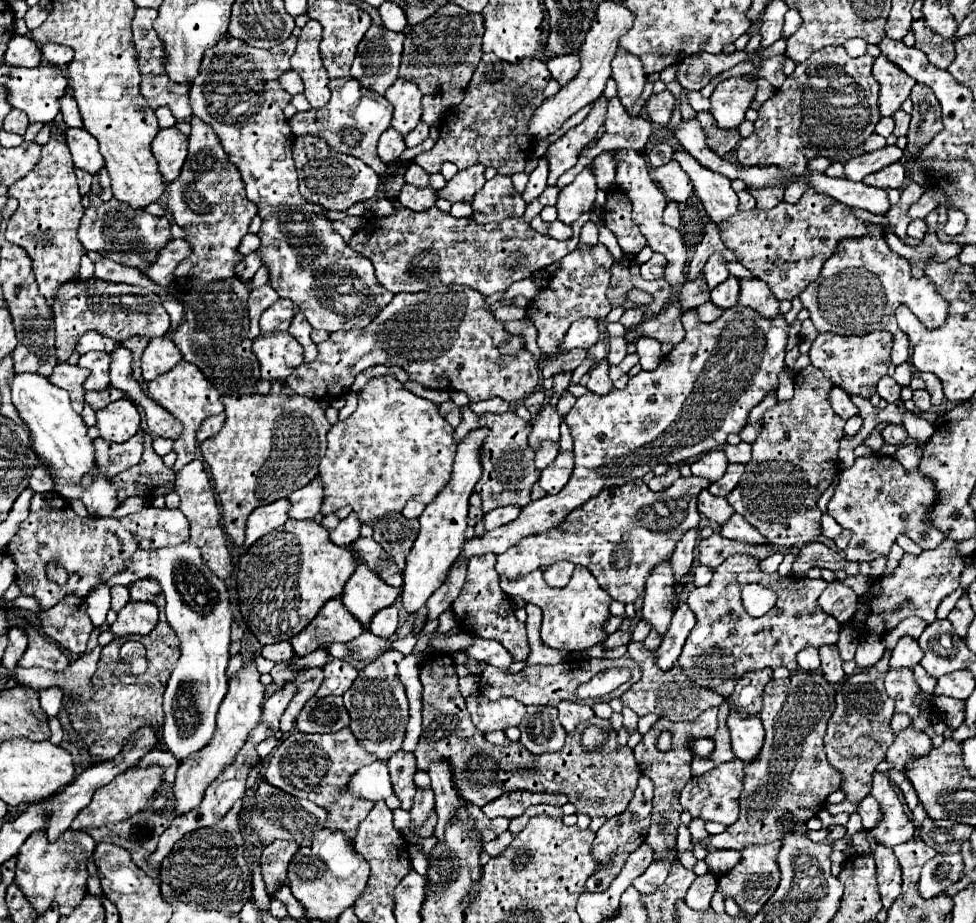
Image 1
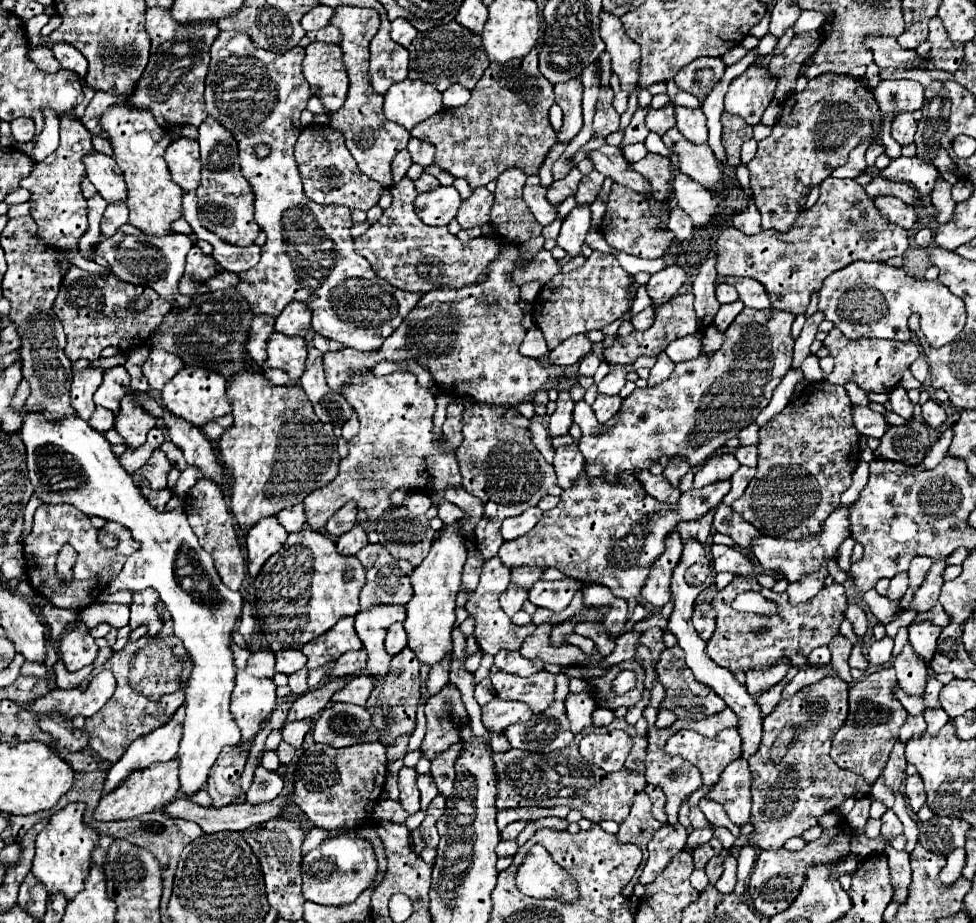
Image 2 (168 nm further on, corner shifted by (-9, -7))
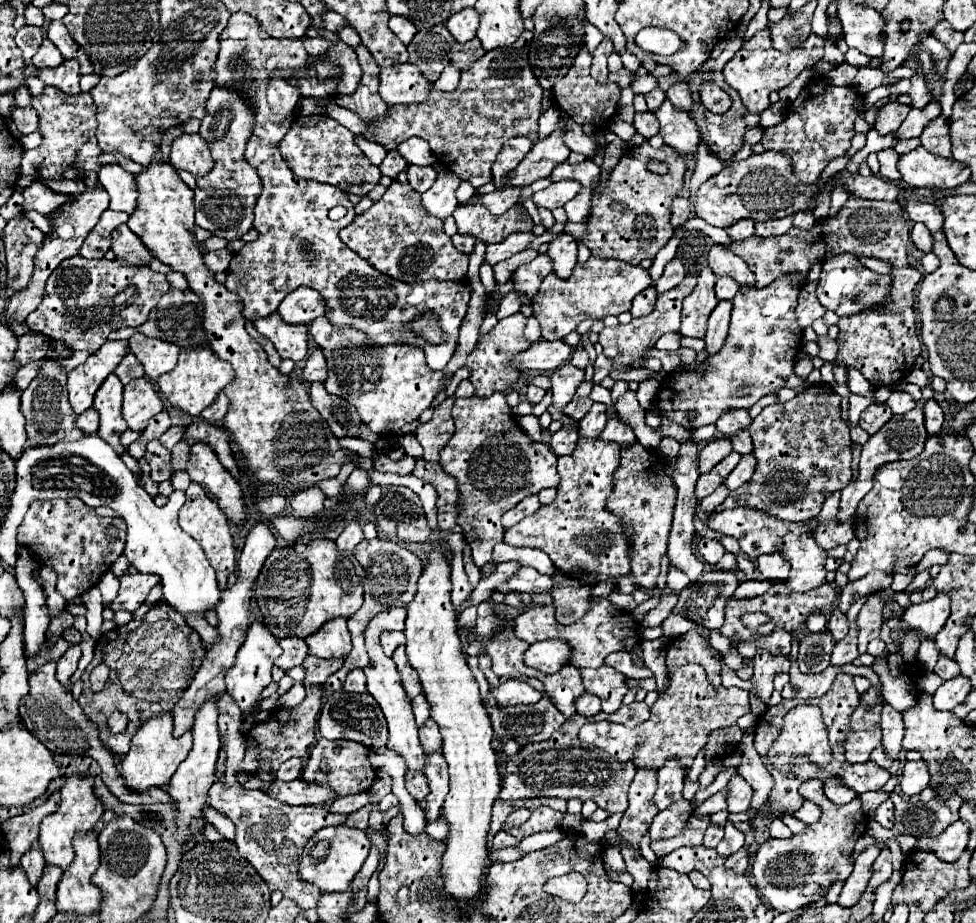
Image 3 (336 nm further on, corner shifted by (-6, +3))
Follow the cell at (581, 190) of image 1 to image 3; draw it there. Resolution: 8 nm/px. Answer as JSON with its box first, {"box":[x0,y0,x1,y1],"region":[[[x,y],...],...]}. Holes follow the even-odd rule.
{"box":[548,232,578,278],"region":[[[560,232],[552,242],[548,242],[548,256],[554,260],[554,272],[560,278],[568,278],[576,266],[578,242],[572,234]]]}

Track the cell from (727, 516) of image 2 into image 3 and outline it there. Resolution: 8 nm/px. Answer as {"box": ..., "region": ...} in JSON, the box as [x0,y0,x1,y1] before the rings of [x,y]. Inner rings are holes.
{"box":[706,508,826,592],"region":[[[734,508],[734,510],[714,510],[708,520],[706,520],[708,528],[734,536],[740,542],[740,550],[748,556],[748,558],[758,558],[760,554],[768,554],[768,552],[780,552],[790,564],[792,570],[786,584],[788,588],[792,588],[794,592],[808,592],[812,588],[818,588],[820,584],[826,582],[826,552],[814,542],[814,538],[808,534],[808,530],[804,528],[804,524],[792,524],[792,522],[780,522],[772,516],[766,516],[764,512],[752,510],[752,508]]]}

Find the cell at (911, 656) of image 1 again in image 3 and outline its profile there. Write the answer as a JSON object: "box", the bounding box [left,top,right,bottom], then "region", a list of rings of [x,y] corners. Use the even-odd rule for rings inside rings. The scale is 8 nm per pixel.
{"box":[904,594,950,638],"region":[[[938,594],[936,598],[920,604],[912,604],[904,610],[904,624],[908,630],[914,630],[920,638],[934,638],[940,628],[944,628],[950,616],[950,598],[946,594]]]}

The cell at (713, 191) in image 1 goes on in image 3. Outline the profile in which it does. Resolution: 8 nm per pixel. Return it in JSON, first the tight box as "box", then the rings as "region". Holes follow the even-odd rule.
{"box":[654,100,700,154],"region":[[[668,100],[654,112],[660,122],[660,136],[664,144],[680,154],[696,154],[700,144],[700,130],[688,112],[676,110]]]}

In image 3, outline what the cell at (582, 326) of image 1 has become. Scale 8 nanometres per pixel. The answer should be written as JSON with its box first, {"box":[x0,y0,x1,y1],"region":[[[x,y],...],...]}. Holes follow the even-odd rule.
{"box":[516,340,574,370],"region":[[[564,340],[534,342],[528,350],[516,356],[516,368],[524,370],[556,370],[572,356],[574,346]]]}

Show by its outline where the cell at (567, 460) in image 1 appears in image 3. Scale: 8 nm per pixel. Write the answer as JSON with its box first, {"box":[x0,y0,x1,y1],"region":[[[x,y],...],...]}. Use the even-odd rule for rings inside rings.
{"box":[550,428,578,456],"region":[[[562,428],[552,436],[550,448],[556,456],[566,456],[574,452],[576,442],[578,442],[578,428]]]}

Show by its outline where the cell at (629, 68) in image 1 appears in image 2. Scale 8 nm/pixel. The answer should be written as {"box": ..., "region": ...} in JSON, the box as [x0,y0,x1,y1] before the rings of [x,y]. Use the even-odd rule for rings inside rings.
{"box":[599,12,639,92],"region":[[[601,12],[599,34],[605,42],[605,50],[611,54],[611,68],[621,78],[621,90],[633,92],[639,80],[639,46],[625,34],[617,16]]]}

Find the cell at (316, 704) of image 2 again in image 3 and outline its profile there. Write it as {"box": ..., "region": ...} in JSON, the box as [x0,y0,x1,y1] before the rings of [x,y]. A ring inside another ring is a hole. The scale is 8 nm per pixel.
{"box":[324,538,422,694],"region":[[[372,538],[372,540],[362,540],[356,548],[354,548],[354,556],[360,562],[360,566],[366,572],[364,578],[364,604],[362,608],[348,618],[348,630],[352,634],[352,652],[344,658],[344,666],[340,670],[336,670],[332,676],[328,676],[328,680],[324,682],[324,690],[328,690],[326,694],[332,694],[336,690],[342,688],[346,674],[354,668],[364,668],[368,664],[368,654],[366,654],[366,646],[364,646],[364,628],[368,624],[368,620],[388,608],[394,606],[408,606],[408,602],[414,598],[416,592],[416,580],[422,572],[422,562],[404,546],[386,540],[386,538]]]}

